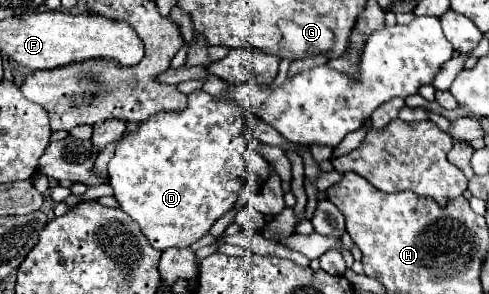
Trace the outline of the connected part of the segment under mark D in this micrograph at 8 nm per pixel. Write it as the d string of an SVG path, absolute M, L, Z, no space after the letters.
M416 16L409 24L383 26L375 30L365 42L355 76L335 72L335 68L323 64L295 76L287 76L287 80L275 88L269 84L259 86L249 82L229 84L225 92L233 92L233 96L211 96L205 90L195 90L187 96L185 110L159 112L139 122L135 132L125 132L115 148L115 158L111 158L109 162L109 184L115 190L115 198L121 210L141 226L141 232L147 236L153 248L187 248L189 244L205 236L211 224L225 212L229 212L239 196L245 172L243 152L249 148L249 138L243 134L243 126L247 126L249 114L275 128L289 142L297 142L303 146L321 144L335 148L349 132L361 128L365 120L371 118L375 108L393 98L407 98L411 94L417 94L419 86L431 84L439 68L447 60L451 60L451 56L453 46L441 30L440 19L437 16Z

